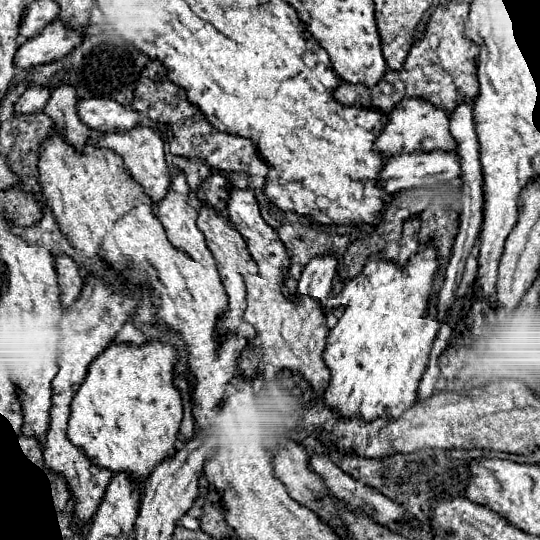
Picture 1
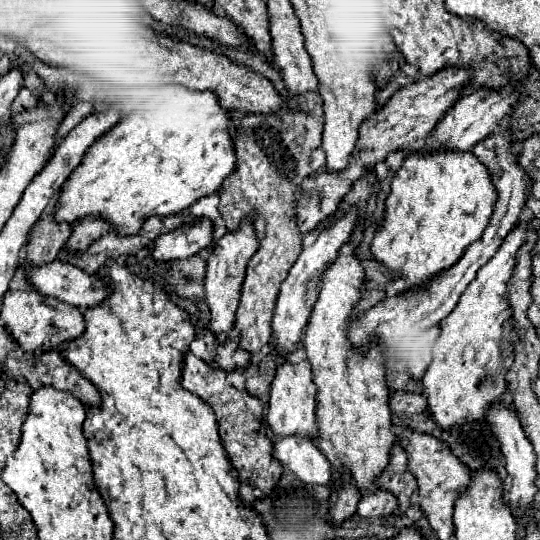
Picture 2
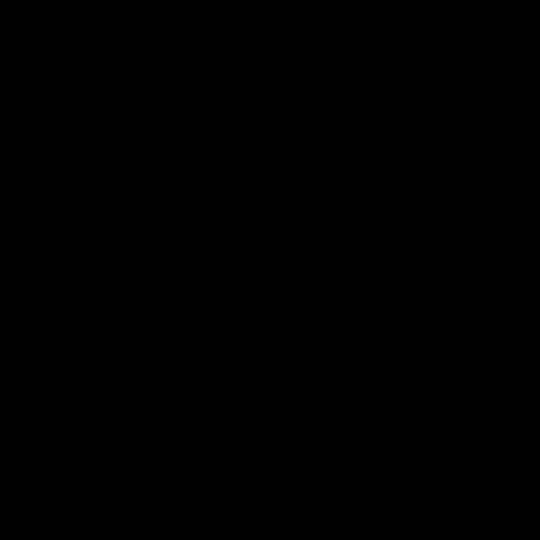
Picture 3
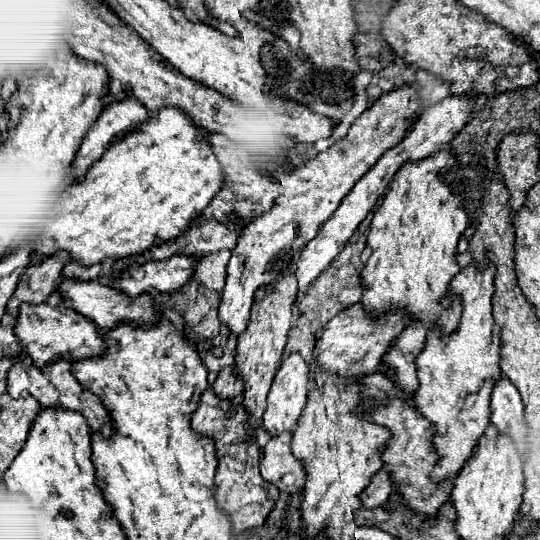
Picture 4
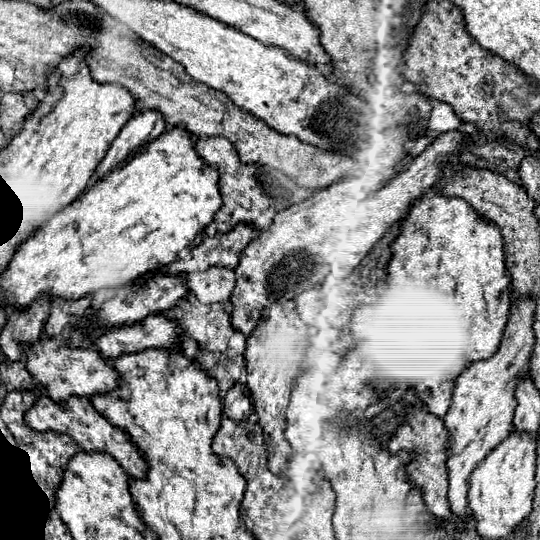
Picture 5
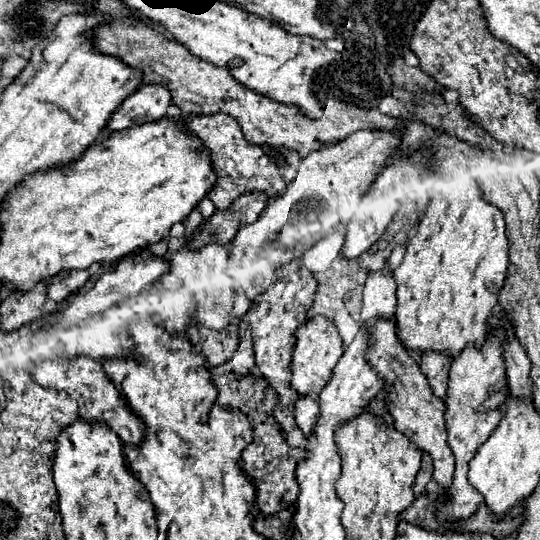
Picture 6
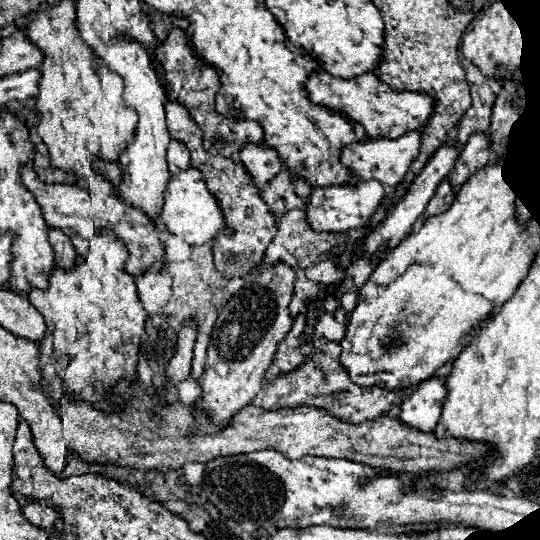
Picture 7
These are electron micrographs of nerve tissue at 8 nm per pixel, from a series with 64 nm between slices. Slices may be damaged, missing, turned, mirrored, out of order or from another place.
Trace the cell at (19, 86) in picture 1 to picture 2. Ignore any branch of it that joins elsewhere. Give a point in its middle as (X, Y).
(396, 479)

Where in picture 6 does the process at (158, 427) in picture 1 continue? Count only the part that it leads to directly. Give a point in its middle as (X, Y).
(452, 275)

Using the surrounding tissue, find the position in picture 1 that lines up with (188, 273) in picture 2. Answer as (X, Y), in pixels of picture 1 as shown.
(305, 240)

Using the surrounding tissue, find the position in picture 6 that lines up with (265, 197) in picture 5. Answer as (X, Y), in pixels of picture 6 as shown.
(273, 170)

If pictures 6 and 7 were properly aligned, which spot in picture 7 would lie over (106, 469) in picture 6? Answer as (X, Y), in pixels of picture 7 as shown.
(336, 43)

